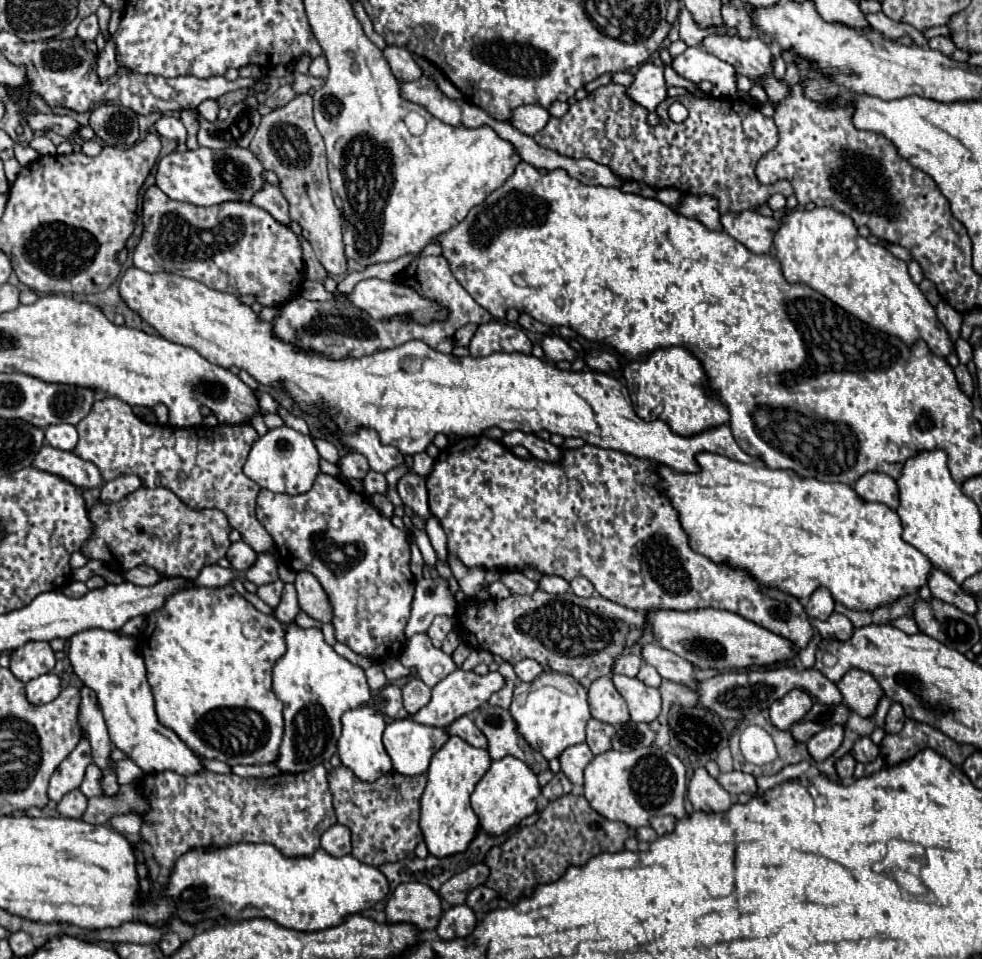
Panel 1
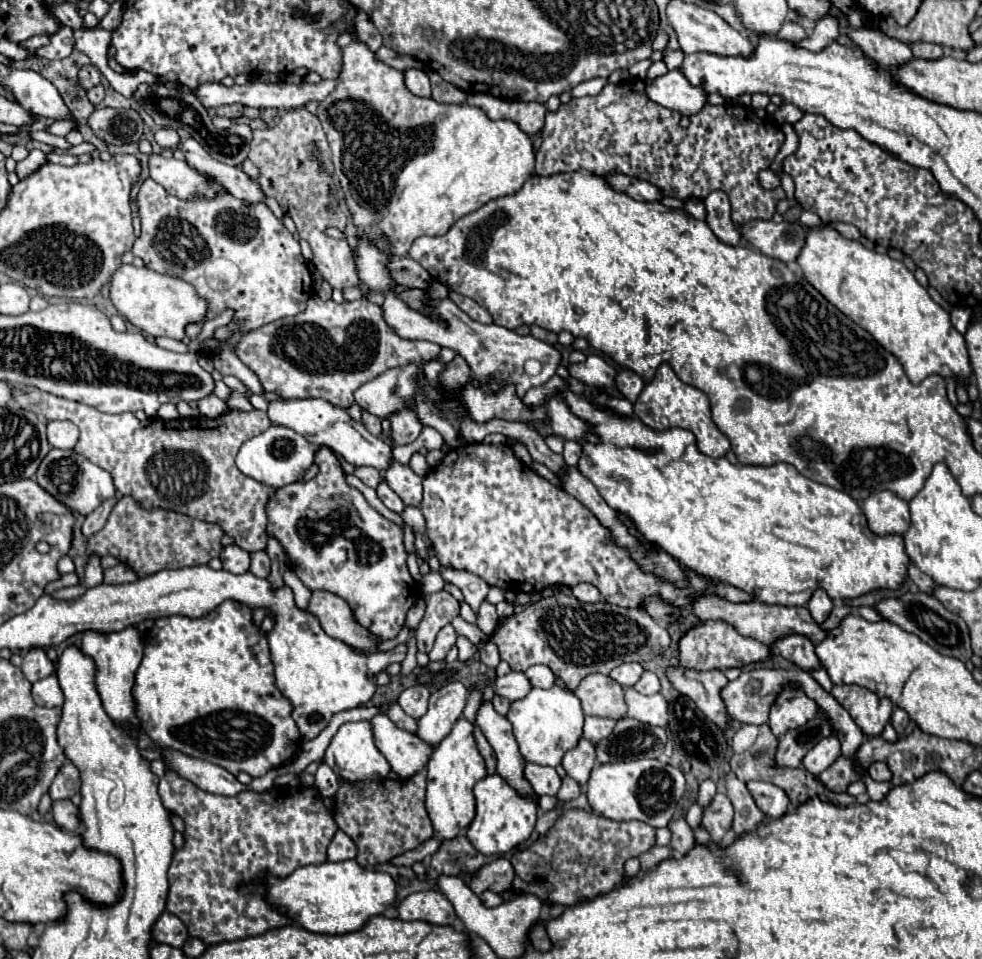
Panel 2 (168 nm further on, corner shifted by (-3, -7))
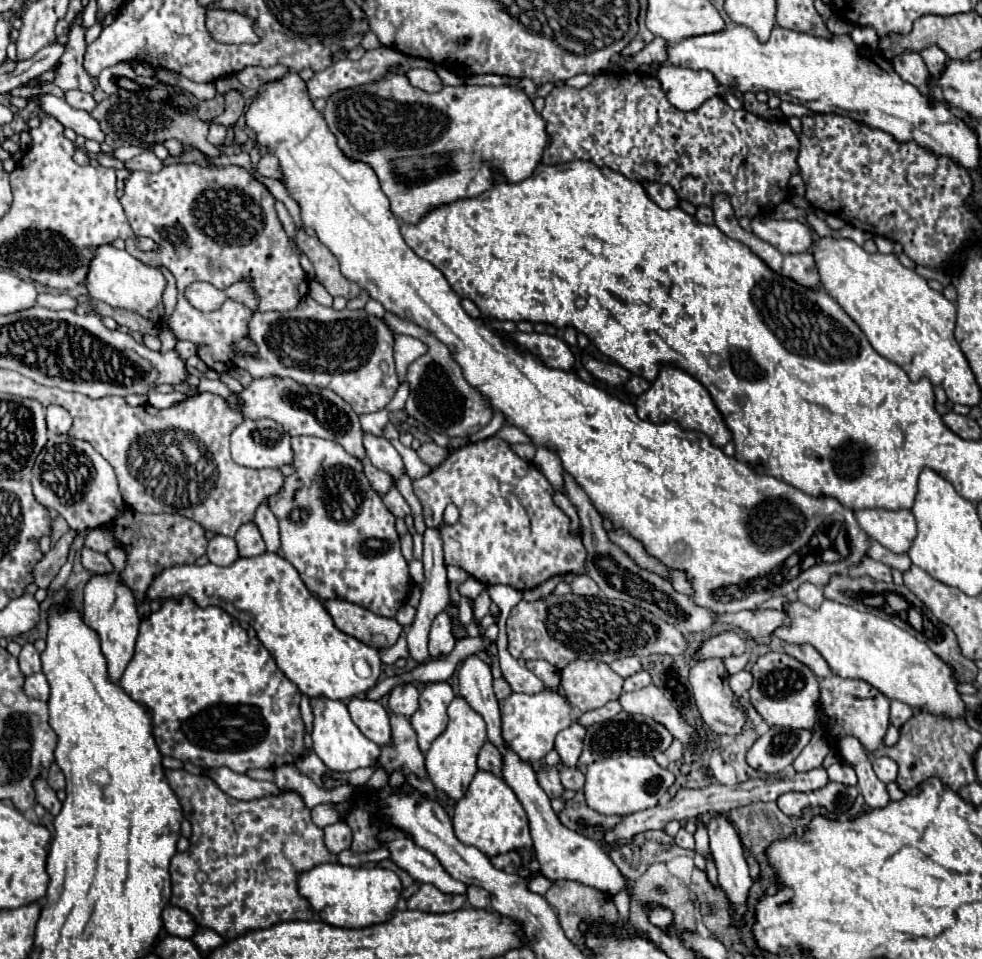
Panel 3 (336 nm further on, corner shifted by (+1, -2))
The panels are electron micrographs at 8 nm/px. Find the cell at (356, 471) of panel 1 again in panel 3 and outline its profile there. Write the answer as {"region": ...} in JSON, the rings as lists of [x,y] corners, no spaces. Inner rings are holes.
{"region":[[[364,460],[364,470],[366,470],[366,478],[370,478],[370,484],[374,486],[374,490],[378,490],[378,494],[386,494],[394,486],[394,478],[388,472],[372,466],[370,460]]]}

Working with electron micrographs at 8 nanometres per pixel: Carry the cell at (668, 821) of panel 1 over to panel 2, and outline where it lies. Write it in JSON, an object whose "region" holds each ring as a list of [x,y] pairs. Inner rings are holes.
{"region":[[[676,819],[668,825],[670,833],[672,833],[672,841],[670,847],[674,849],[676,855],[684,855],[690,847],[694,847],[694,833],[690,829],[690,825],[684,819]]]}

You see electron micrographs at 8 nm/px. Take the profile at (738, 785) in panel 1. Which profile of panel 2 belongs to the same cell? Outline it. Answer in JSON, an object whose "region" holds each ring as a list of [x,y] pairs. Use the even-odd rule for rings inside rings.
{"region":[[[748,781],[746,787],[748,787],[754,803],[766,817],[776,819],[788,811],[788,797],[780,787],[772,785],[772,783],[764,783],[764,781]]]}

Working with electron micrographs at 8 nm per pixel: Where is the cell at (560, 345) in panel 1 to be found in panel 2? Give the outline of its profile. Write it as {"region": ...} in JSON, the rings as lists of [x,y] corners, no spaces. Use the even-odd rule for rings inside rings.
{"region":[[[593,353],[586,357],[584,363],[570,363],[568,373],[570,373],[570,377],[574,377],[590,387],[606,389],[606,387],[614,385],[616,367],[612,367],[600,355]]]}

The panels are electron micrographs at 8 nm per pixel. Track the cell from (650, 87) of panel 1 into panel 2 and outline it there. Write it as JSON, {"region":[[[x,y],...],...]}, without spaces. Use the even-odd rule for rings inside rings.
{"region":[[[668,71],[662,77],[646,81],[646,97],[666,109],[676,109],[684,117],[698,113],[706,105],[706,91],[694,87],[680,71]]]}

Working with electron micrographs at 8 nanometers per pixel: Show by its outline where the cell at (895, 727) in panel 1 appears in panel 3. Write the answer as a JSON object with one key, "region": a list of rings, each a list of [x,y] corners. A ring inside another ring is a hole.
{"region":[[[898,700],[892,702],[892,706],[890,706],[890,722],[892,722],[892,726],[900,728],[910,716],[912,716],[912,708],[908,704],[898,702]]]}

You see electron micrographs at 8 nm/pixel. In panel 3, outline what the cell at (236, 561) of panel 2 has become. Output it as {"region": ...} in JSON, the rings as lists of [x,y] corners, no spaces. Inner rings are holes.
{"region":[[[214,536],[208,542],[206,556],[216,566],[230,566],[238,558],[238,548],[236,548],[234,538],[230,538],[230,536]]]}

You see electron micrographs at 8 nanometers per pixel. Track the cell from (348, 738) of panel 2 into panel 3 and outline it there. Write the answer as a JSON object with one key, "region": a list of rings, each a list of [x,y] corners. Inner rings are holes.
{"region":[[[316,696],[310,702],[312,706],[312,714],[314,714],[314,722],[312,722],[312,748],[314,752],[320,756],[320,760],[336,772],[352,772],[356,768],[366,768],[372,766],[378,756],[380,756],[380,746],[374,744],[372,740],[368,740],[358,726],[354,726],[346,704],[340,700],[328,700],[324,696]]]}

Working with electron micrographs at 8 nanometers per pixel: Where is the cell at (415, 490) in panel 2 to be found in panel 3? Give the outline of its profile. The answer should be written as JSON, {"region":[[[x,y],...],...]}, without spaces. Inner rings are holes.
{"region":[[[364,432],[362,434],[362,444],[364,444],[364,450],[366,450],[368,460],[376,468],[386,470],[392,478],[398,478],[404,472],[402,458],[396,452],[396,448],[390,444],[390,440],[386,440],[382,436],[374,436],[374,434]]]}

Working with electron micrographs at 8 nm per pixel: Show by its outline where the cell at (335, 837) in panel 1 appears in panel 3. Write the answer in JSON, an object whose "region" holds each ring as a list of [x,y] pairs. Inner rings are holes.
{"region":[[[336,822],[336,824],[326,826],[324,834],[326,834],[326,848],[332,854],[340,854],[352,844],[352,830],[348,828],[346,822]]]}

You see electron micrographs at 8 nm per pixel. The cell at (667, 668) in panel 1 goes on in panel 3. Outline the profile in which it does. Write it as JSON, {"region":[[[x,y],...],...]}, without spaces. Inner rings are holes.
{"region":[[[720,658],[700,660],[690,672],[690,684],[692,684],[692,692],[694,692],[698,710],[702,714],[702,720],[706,722],[706,726],[716,734],[738,736],[746,724],[746,712],[742,708],[738,708],[734,702],[734,692],[728,686],[728,672],[726,672],[722,660]]]}

